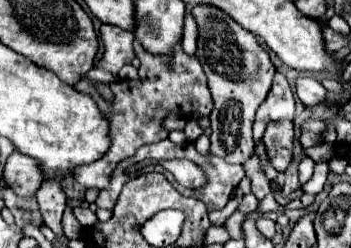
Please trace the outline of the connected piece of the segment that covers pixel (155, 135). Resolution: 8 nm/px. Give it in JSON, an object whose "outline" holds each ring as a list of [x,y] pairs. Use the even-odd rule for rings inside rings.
{"outline":[[[134,39],[133,47],[136,57],[141,61],[138,69],[141,79],[118,79],[118,81],[110,83],[110,91],[114,95],[112,103],[100,95],[96,81],[92,81],[92,79],[82,79],[76,85],[78,91],[92,93],[96,97],[98,107],[110,121],[110,137],[112,137],[112,147],[106,153],[106,157],[100,157],[98,161],[94,161],[90,165],[82,165],[74,171],[74,179],[84,189],[100,189],[100,191],[106,189],[110,183],[110,175],[118,167],[120,161],[132,157],[146,143],[166,139],[168,131],[162,127],[162,123],[170,113],[178,113],[182,117],[196,113],[196,115],[204,117],[204,115],[210,115],[210,111],[214,109],[214,101],[208,91],[206,75],[202,71],[202,65],[198,63],[196,55],[184,53],[182,45],[176,45],[172,49],[170,57],[154,55],[154,53],[146,51],[138,39]],[[156,109],[158,109],[158,119],[156,119]]]}

